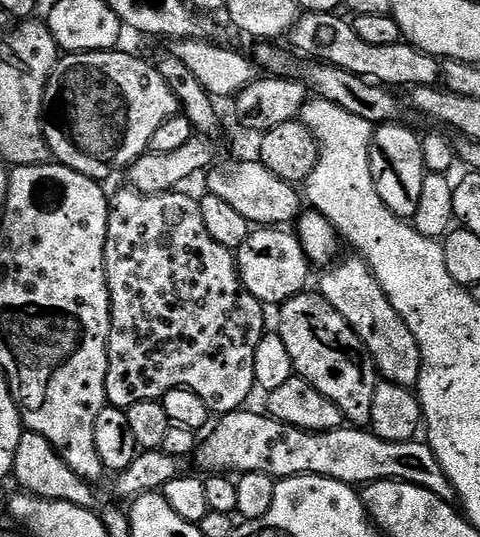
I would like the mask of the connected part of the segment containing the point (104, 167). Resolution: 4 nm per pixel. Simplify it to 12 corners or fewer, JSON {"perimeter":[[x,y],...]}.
{"perimeter":[[58,57],[41,127],[60,165],[106,180],[179,112],[152,61]]}

